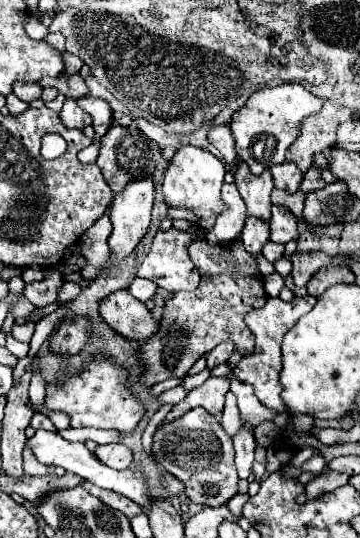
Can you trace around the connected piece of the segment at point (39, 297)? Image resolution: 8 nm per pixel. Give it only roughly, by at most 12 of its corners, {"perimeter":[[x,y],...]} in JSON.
{"perimeter":[[46,271],[42,281],[26,283],[22,295],[36,307],[58,303],[62,275]]}

